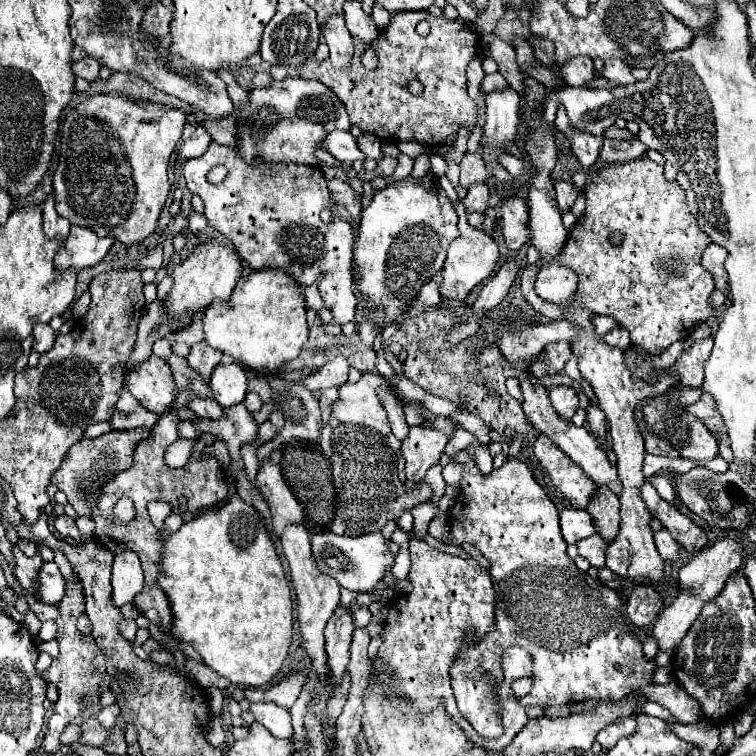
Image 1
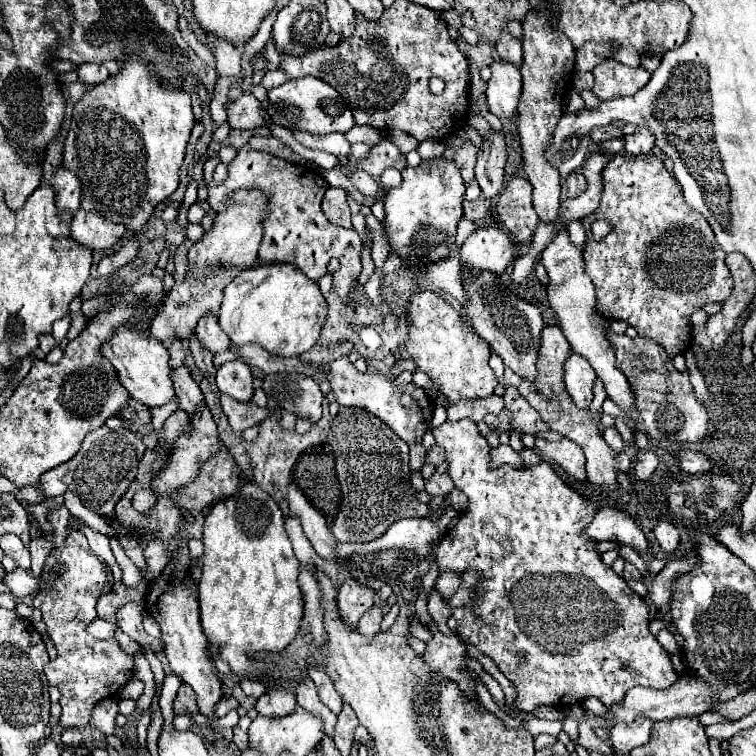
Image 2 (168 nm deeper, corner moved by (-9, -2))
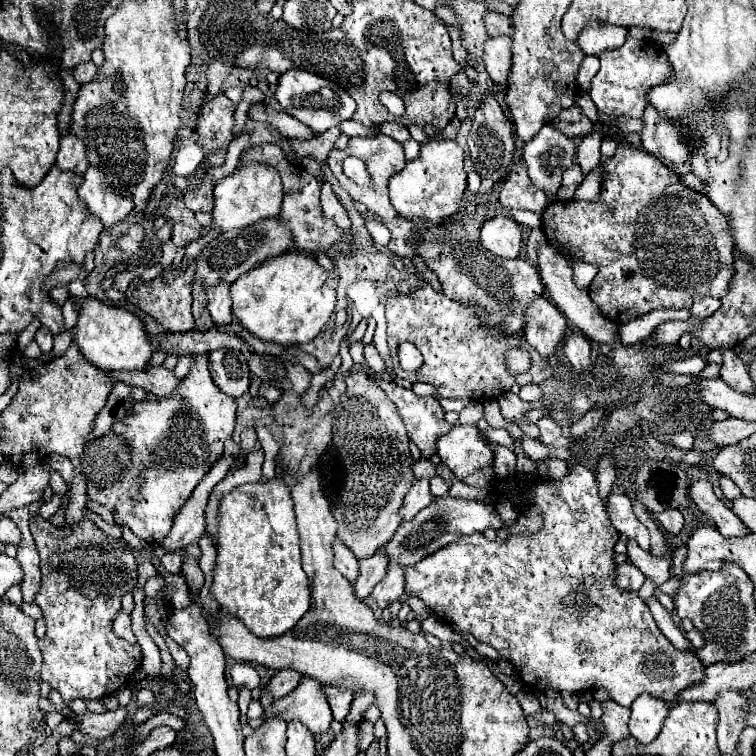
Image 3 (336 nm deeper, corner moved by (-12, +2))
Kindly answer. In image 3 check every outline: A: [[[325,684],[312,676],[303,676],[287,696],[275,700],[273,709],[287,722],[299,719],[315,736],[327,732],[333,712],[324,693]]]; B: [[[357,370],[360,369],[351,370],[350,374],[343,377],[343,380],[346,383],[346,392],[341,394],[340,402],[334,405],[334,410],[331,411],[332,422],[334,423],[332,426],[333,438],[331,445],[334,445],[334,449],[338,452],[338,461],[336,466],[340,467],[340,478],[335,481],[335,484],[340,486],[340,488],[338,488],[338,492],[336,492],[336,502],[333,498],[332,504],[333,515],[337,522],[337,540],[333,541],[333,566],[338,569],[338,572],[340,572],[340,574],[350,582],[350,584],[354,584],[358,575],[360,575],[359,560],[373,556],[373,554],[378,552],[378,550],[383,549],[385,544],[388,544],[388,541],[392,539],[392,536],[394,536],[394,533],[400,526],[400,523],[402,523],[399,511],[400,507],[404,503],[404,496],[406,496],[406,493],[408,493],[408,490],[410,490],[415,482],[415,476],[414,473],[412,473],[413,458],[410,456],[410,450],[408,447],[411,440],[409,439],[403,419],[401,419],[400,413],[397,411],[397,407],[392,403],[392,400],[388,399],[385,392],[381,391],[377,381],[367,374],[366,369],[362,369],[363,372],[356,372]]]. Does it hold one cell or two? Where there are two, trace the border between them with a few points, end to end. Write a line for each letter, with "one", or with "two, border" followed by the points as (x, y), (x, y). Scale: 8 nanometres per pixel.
A: one
B: two, border (337, 539), (348, 547), (358, 560)

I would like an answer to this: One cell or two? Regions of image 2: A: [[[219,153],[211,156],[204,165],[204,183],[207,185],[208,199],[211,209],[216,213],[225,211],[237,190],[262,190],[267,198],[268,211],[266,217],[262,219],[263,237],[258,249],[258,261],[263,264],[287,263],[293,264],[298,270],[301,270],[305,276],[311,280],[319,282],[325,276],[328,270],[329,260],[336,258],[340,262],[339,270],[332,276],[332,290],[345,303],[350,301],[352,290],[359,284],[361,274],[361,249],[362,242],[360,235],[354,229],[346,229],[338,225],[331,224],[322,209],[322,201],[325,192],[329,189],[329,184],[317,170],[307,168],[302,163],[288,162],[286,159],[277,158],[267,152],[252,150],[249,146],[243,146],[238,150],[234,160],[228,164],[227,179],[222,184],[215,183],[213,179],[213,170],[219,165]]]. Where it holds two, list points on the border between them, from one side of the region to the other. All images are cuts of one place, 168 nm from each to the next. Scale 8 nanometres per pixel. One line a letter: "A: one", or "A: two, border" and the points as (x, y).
A: one

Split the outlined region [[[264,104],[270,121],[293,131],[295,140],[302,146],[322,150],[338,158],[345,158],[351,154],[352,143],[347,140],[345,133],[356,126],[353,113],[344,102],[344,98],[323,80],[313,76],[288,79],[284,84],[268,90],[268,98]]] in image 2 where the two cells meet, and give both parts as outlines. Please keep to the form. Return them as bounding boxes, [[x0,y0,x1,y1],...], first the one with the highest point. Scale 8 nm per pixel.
[[264,76,356,135],[293,131,351,158]]

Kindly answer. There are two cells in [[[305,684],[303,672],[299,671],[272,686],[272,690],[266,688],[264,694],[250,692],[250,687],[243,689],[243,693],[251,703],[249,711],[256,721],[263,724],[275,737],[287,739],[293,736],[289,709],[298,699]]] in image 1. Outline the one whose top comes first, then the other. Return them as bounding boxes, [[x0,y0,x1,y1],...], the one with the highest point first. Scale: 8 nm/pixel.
[[243,671,306,709],[249,702,293,739]]

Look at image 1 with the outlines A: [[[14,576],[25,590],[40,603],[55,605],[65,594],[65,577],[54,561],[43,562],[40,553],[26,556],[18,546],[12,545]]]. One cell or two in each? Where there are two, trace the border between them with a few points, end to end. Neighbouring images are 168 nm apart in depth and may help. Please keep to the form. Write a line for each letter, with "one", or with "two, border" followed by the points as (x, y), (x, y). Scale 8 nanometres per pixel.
A: two, border (43, 562), (35, 575), (33, 594)

